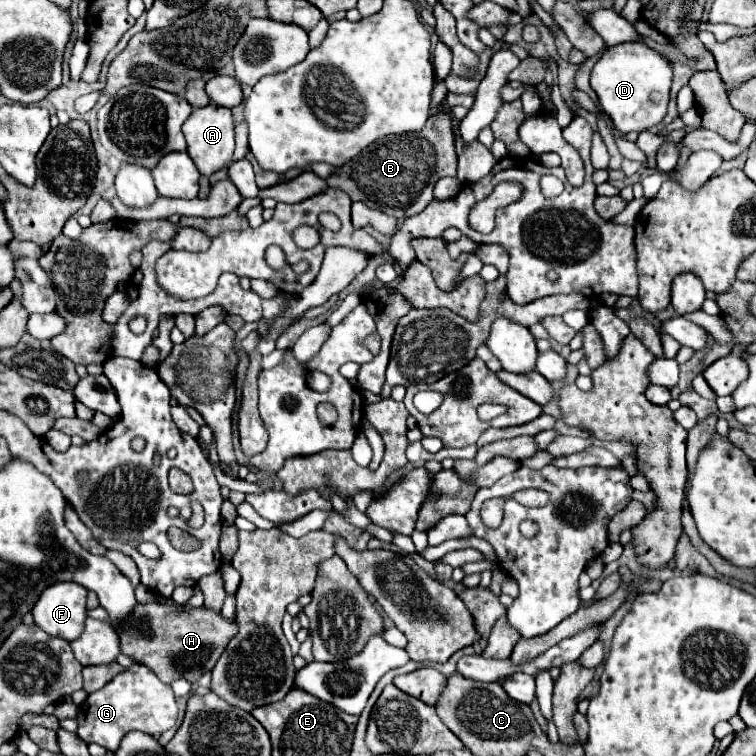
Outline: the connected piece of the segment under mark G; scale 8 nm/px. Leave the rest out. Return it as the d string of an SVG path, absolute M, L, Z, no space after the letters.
M133 665L119 673L107 687L91 693L83 705L79 705L79 731L77 735L85 743L99 743L107 751L115 753L121 739L129 731L143 731L149 735L161 735L171 729L177 721L177 703L169 685L159 681L159 677L145 665Z

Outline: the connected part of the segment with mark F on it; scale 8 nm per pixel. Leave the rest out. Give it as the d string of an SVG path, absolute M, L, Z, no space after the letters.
M55 583L47 587L33 607L35 623L49 635L67 641L83 633L87 619L87 589L77 583Z

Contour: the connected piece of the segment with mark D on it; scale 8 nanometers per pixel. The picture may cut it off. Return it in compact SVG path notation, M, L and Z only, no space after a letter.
M621 43L607 49L591 71L591 89L597 93L601 109L611 117L619 133L639 133L659 125L667 115L671 83L671 63L643 43Z

